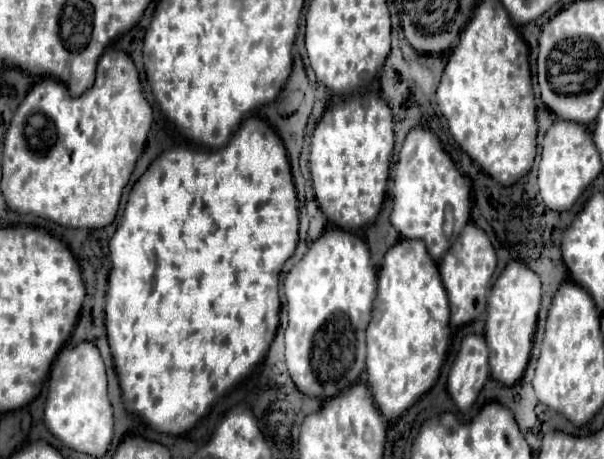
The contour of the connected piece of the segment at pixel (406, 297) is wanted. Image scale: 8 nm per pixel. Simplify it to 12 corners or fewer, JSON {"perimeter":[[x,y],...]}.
{"perimeter":[[423,240],[379,268],[367,384],[387,420],[437,380],[449,302]]}

